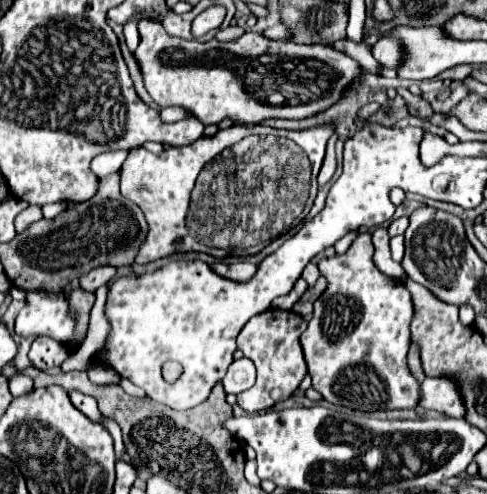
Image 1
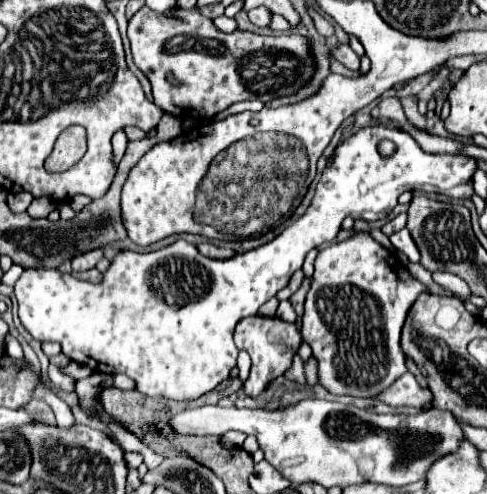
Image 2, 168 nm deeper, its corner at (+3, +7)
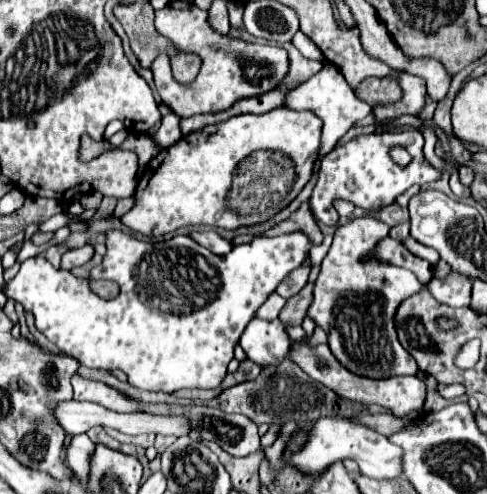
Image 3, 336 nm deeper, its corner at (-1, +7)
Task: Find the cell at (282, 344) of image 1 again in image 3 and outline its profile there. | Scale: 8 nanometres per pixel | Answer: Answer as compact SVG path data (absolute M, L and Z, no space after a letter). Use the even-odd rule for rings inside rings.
M251 319L241 335L239 345L251 361L261 367L267 367L277 365L283 357L287 357L291 349L291 339L279 319Z

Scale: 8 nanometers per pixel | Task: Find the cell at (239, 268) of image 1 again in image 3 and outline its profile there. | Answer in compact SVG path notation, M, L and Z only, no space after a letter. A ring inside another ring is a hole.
M193 231L191 237L193 237L199 245L207 247L207 249L209 249L211 253L215 253L215 255L227 255L227 253L233 249L233 245L231 245L227 239L223 239L219 233L215 233L215 231Z

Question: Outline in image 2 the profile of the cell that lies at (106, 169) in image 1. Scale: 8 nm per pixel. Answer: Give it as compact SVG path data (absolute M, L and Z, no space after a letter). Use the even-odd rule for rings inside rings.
M123 131L115 133L115 137L113 137L113 165L115 165L115 167L119 165L121 157L123 157L123 153L125 153L125 147L127 147L127 137L125 137L125 133L123 133Z

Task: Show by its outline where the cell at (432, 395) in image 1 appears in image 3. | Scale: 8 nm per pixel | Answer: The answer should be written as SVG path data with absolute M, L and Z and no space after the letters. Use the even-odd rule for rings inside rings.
M293 341L291 343L291 351L289 351L289 359L293 363L297 363L309 377L313 377L315 381L327 385L329 389L335 389L335 393L339 393L341 397L347 397L351 401L357 403L377 403L387 407L395 417L407 417L413 411L421 411L425 397L427 397L427 387L425 383L415 377L415 375L407 375L407 377L387 377L387 379L369 379L369 377L361 377L357 373L351 373L349 369L345 369L335 355L331 353L329 345L315 345L311 347L309 341Z

